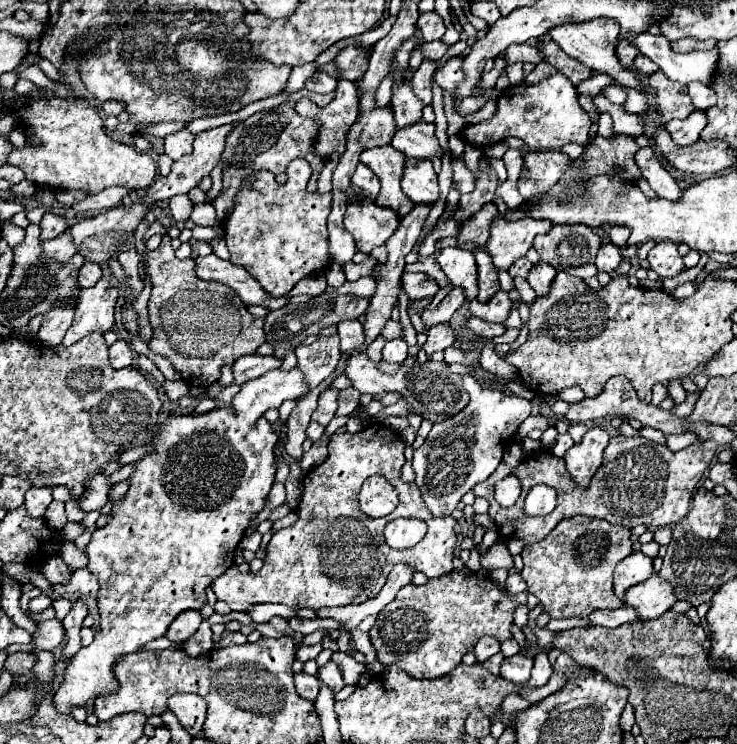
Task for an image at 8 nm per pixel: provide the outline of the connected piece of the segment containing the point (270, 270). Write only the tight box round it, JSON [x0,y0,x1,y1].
[223,159,333,297]

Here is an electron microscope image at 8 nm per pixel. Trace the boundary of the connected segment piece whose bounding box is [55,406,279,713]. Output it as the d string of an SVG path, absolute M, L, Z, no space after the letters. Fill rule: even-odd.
M215 407L203 415L175 415L175 417L169 417L165 419L165 423L159 425L159 429L155 431L155 437L151 439L151 451L135 461L135 471L131 473L129 477L129 491L125 493L125 497L113 505L111 509L111 519L107 521L105 527L97 529L91 537L91 543L87 545L87 559L89 559L89 569L93 575L97 575L99 579L99 593L97 593L97 607L99 607L99 615L101 615L101 631L95 633L95 639L89 647L81 647L79 653L71 659L69 667L67 667L67 673L65 673L65 681L59 685L57 693L55 693L55 707L61 711L61 713L71 713L71 707L73 705L79 705L83 707L87 703L87 699L91 695L99 697L103 693L113 693L119 683L115 681L115 675L111 673L111 663L117 661L117 657L125 655L125 653L133 653L133 651L139 651L145 643L157 639L157 637L163 637L169 623L183 611L187 609L201 609L205 603L207 603L207 597L205 597L205 589L219 577L223 575L231 565L233 565L233 555L235 555L235 549L237 545L243 539L245 535L245 529L251 525L251 521L265 509L265 503L267 503L267 495L271 491L271 485L275 481L275 445L277 445L277 435L273 433L271 429L271 423L267 423L263 417L258 419L255 423L255 431L243 432L240 430L240 425L237 425L235 410L228 407ZM229 420L228 429L225 426L221 426L221 423Z

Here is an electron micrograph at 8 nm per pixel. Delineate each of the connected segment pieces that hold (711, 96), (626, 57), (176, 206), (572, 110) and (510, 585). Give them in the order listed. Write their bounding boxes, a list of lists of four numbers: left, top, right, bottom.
[[689,83,717,111],[617,39,639,67],[169,195,193,221],[459,73,591,149],[507,575,527,593]]

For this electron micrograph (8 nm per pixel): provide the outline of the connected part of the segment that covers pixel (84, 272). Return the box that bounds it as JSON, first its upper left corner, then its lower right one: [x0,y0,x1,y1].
[79,261,103,287]

